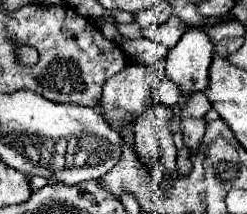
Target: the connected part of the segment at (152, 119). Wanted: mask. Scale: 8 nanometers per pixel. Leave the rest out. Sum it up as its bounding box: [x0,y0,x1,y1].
[132,105,178,175]

